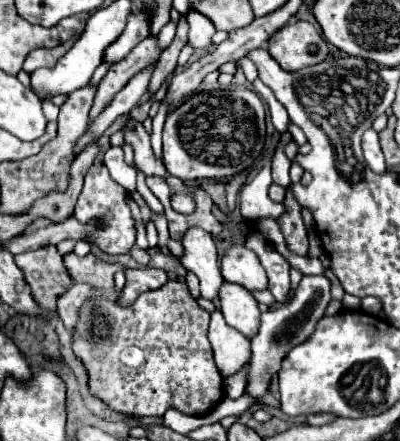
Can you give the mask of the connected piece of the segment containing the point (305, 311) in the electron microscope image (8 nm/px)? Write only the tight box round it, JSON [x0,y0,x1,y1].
[248,276,330,398]

